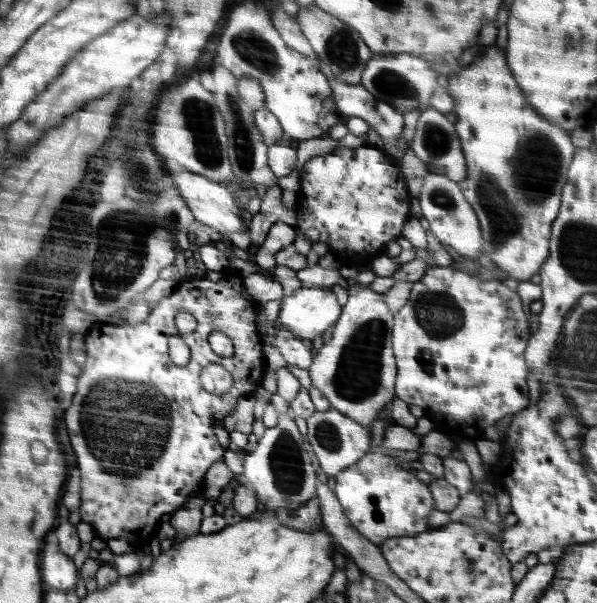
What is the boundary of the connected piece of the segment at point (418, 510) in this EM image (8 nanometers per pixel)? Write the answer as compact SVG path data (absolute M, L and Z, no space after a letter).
M394 423L385 429L382 446L372 450L372 452L367 452L363 459L356 461L351 467L344 468L344 471L335 477L334 493L340 505L344 508L344 515L351 521L353 528L376 546L382 545L390 537L414 536L431 531L428 517L435 507L429 485L418 480L416 467L398 464L390 455L391 453L398 453L398 451L416 450L420 446L422 446L422 436L416 435L412 429Z

